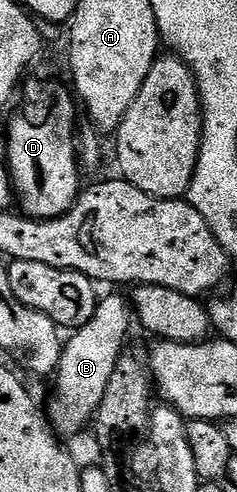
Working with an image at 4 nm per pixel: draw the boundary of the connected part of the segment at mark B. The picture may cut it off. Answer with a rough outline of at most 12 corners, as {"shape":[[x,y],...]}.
{"shape":[[103,296],[63,344],[52,377],[55,434],[74,437],[104,399],[132,325]]}

